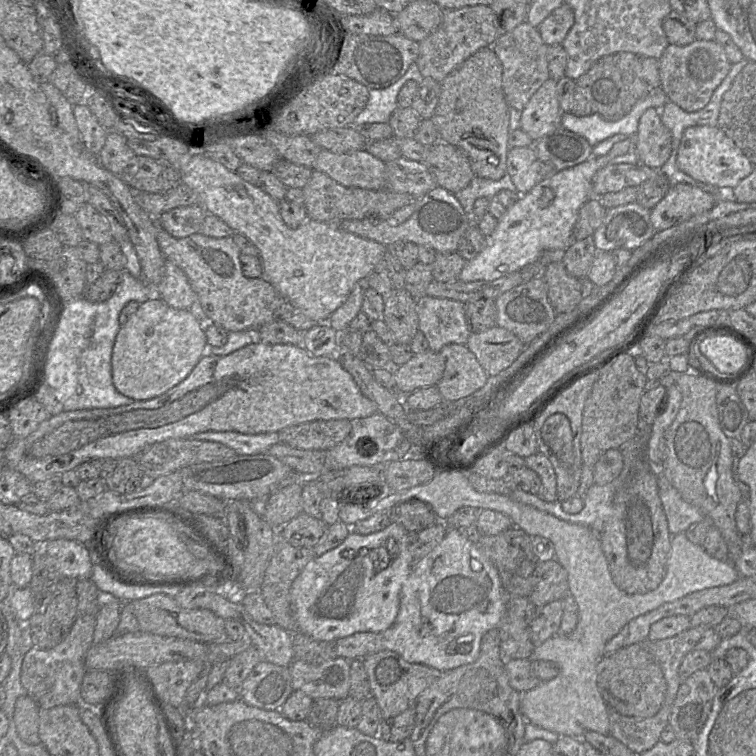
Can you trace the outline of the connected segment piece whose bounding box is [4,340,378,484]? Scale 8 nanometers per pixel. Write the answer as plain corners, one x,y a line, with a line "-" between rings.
255,340
248,346
245,346
226,356
215,356
206,354
202,356
198,364
191,373
178,385
167,391
166,393
145,401
134,401
125,406
113,408
90,408
78,409
70,411
62,411
58,414
51,415
44,420
35,431
24,438
13,438
4,446
4,456
7,465
22,473
29,481
34,484
43,481
53,475
61,475
65,471
75,469
79,464
91,459
115,459
115,458
135,458
147,447
166,441
168,439
187,439
197,433
216,431
216,432
238,432
241,434
263,434
278,433
279,431
307,422
317,420
356,420
366,418
378,412
376,404
367,398
360,390
351,374
342,366
335,355
331,356
313,356
302,345
292,344
265,344
259,340

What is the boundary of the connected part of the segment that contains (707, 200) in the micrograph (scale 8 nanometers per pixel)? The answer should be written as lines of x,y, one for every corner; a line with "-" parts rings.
678,183
650,210
650,221
655,231
673,227
694,216
711,211
717,198
699,187

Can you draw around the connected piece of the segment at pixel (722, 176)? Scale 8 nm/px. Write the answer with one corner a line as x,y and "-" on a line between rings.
718,126
688,127
679,144
676,164
682,172
696,181
721,189
735,188
742,179
752,172
754,166

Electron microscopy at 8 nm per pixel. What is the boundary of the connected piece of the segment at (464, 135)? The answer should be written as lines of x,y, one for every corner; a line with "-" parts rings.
484,47
467,58
440,83
440,95
434,111
434,122
439,140
460,148
468,157
476,177
498,180
507,173
506,159
509,150
509,106
502,85
502,64
492,47

